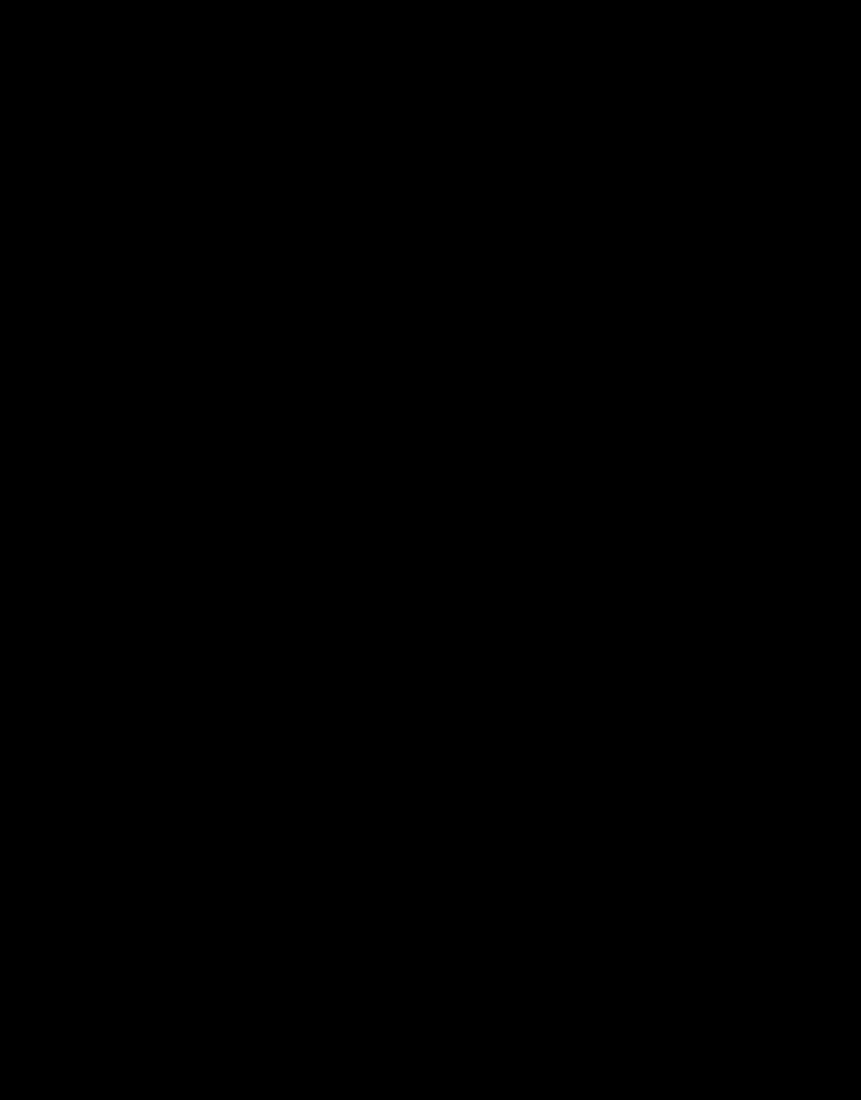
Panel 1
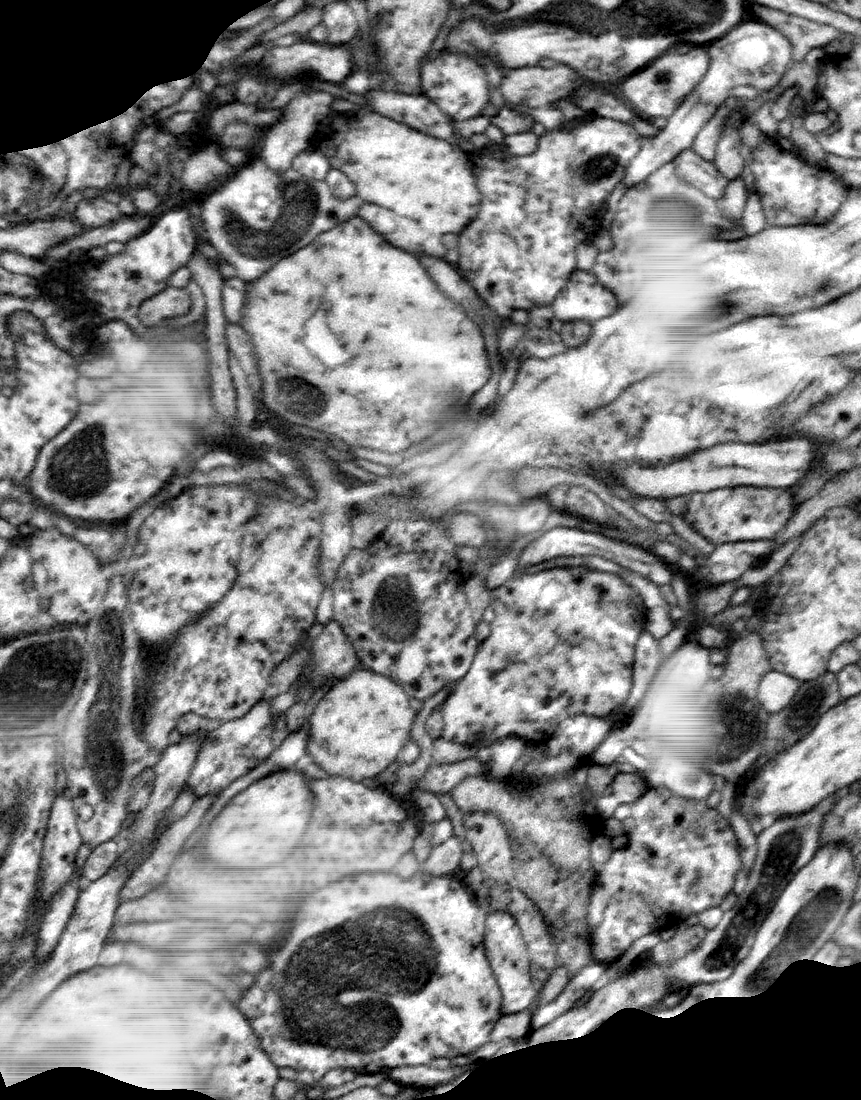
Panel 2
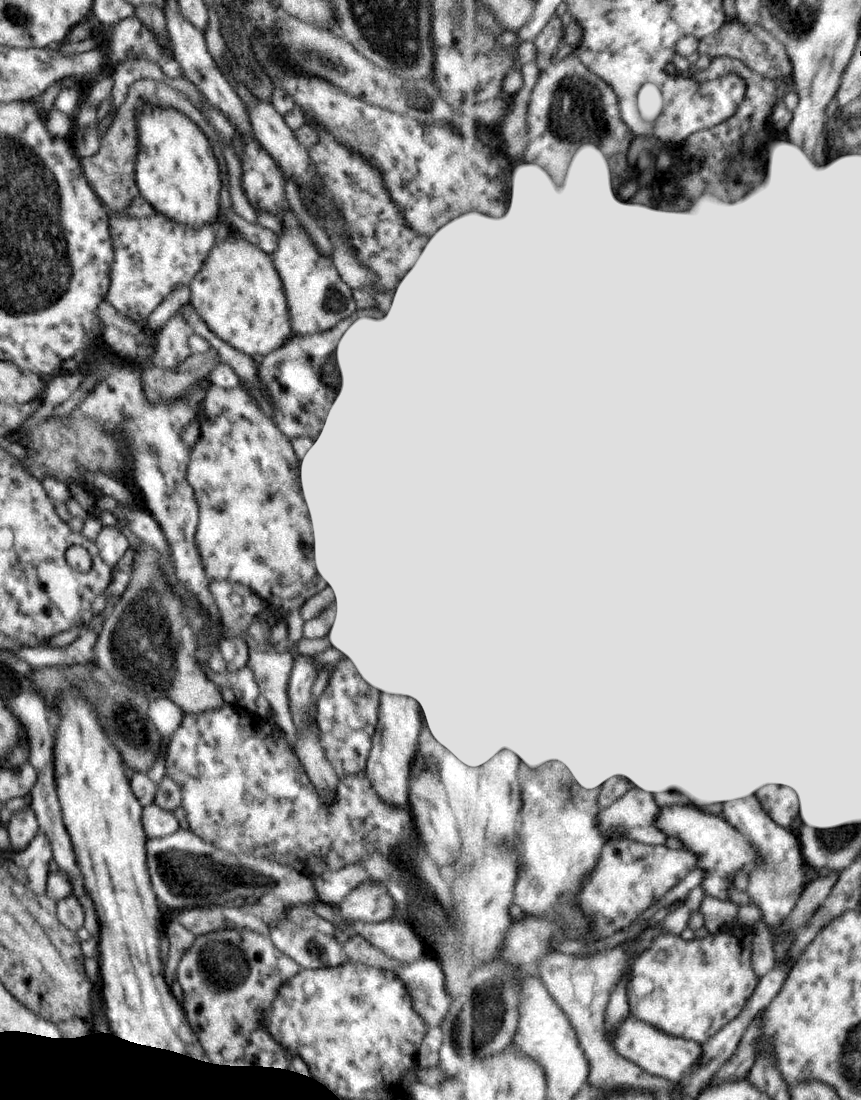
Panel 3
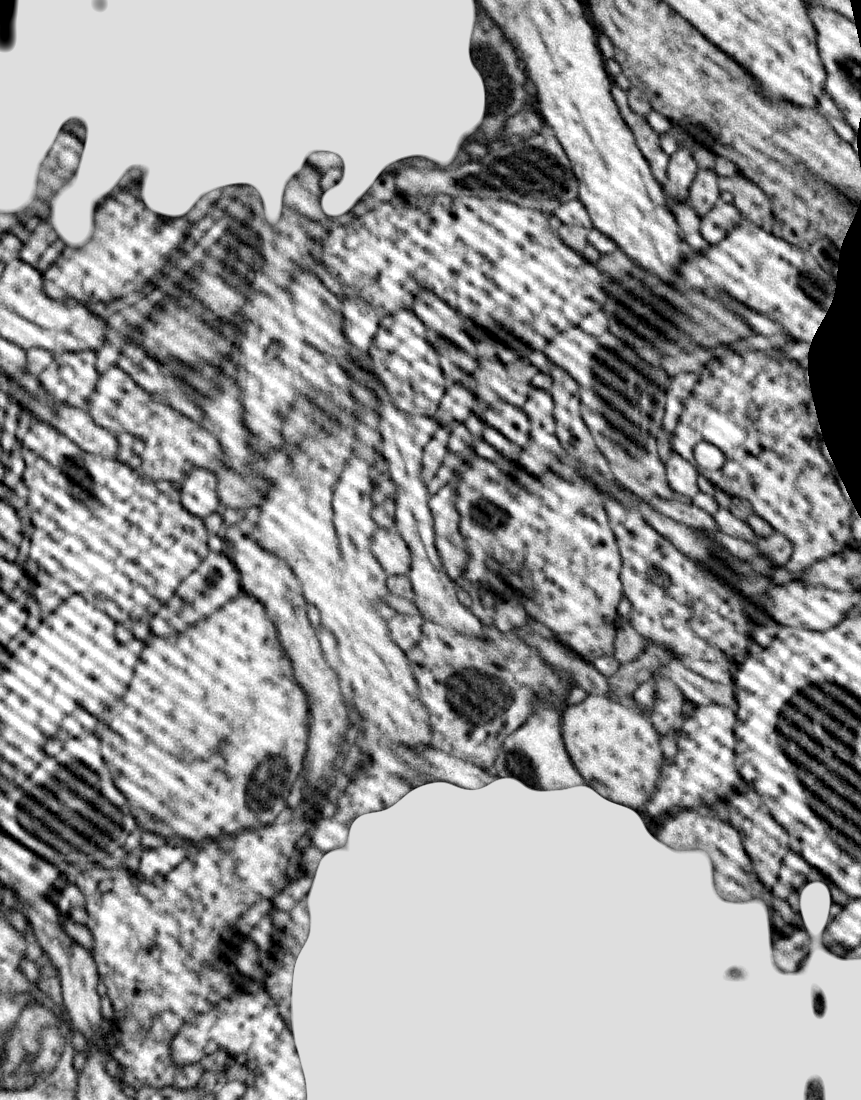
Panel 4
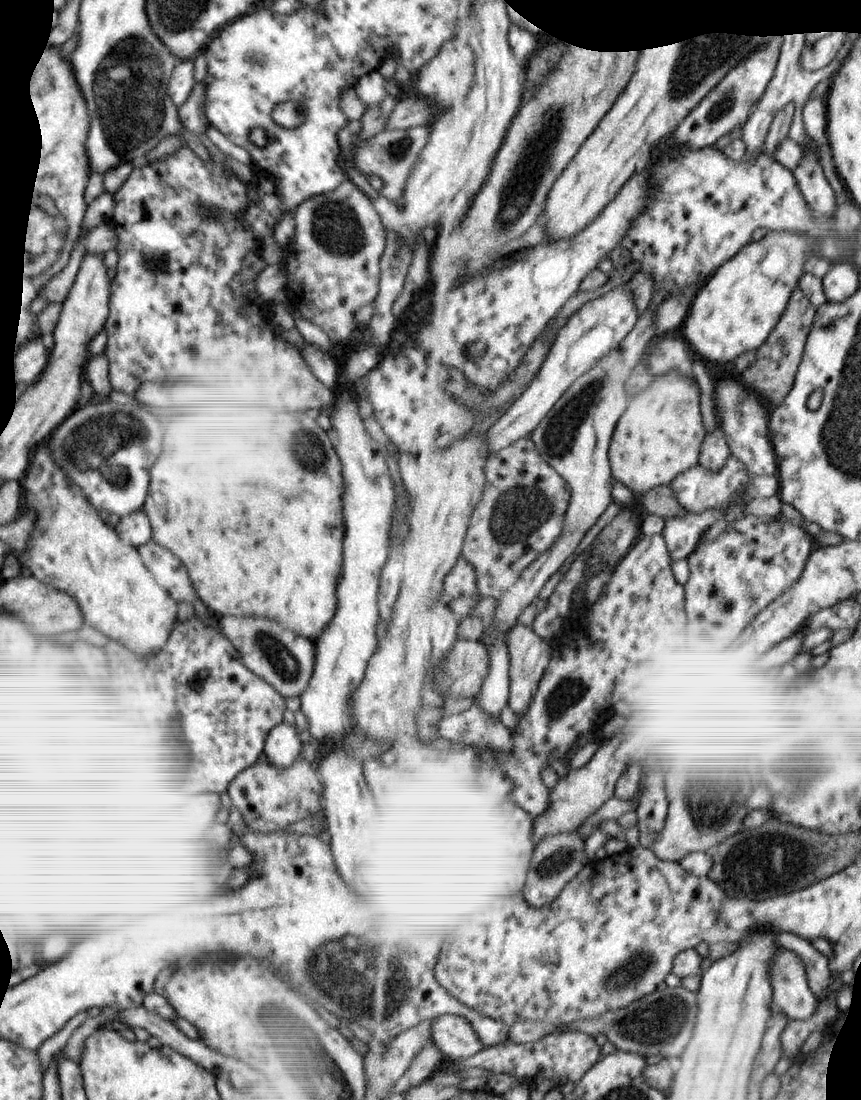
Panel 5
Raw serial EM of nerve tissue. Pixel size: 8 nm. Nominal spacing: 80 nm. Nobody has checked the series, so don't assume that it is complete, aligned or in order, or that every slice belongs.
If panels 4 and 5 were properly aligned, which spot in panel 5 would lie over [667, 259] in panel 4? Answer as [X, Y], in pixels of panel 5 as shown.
[777, 921]

